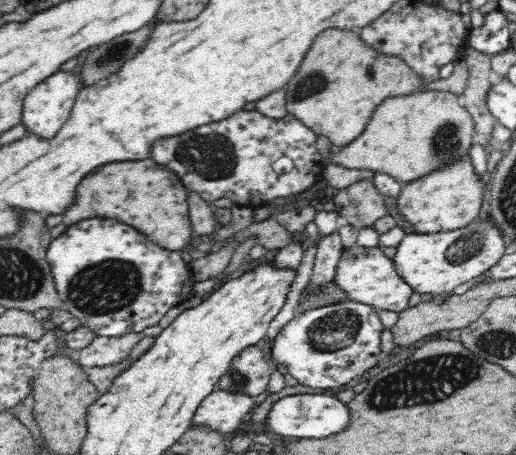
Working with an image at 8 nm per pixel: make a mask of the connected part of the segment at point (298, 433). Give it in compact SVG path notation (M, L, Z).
M292 395L274 403L263 423L267 429L284 437L322 439L340 433L348 427L350 423L348 409L335 395Z

